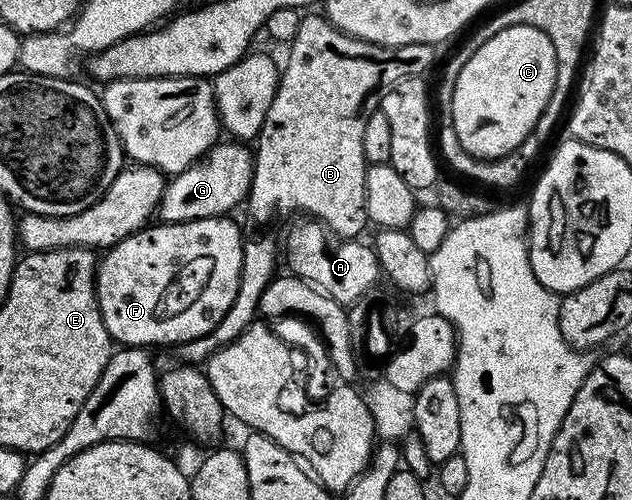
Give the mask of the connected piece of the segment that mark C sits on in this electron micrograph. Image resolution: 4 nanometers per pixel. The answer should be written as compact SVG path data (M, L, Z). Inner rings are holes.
M518 25L510 26L506 30L500 31L492 36L487 42L477 46L474 54L467 59L464 67L453 78L454 94L450 97L450 117L449 124L454 126L456 131L456 139L460 143L460 147L464 147L464 151L468 151L468 155L479 157L481 161L499 161L504 155L508 155L512 151L516 151L516 147L520 147L520 143L524 143L524 139L528 134L534 131L537 121L541 117L541 113L548 107L551 95L553 95L554 87L557 83L557 59L556 51L553 49L552 40L548 39L548 35L537 30L534 26Z

